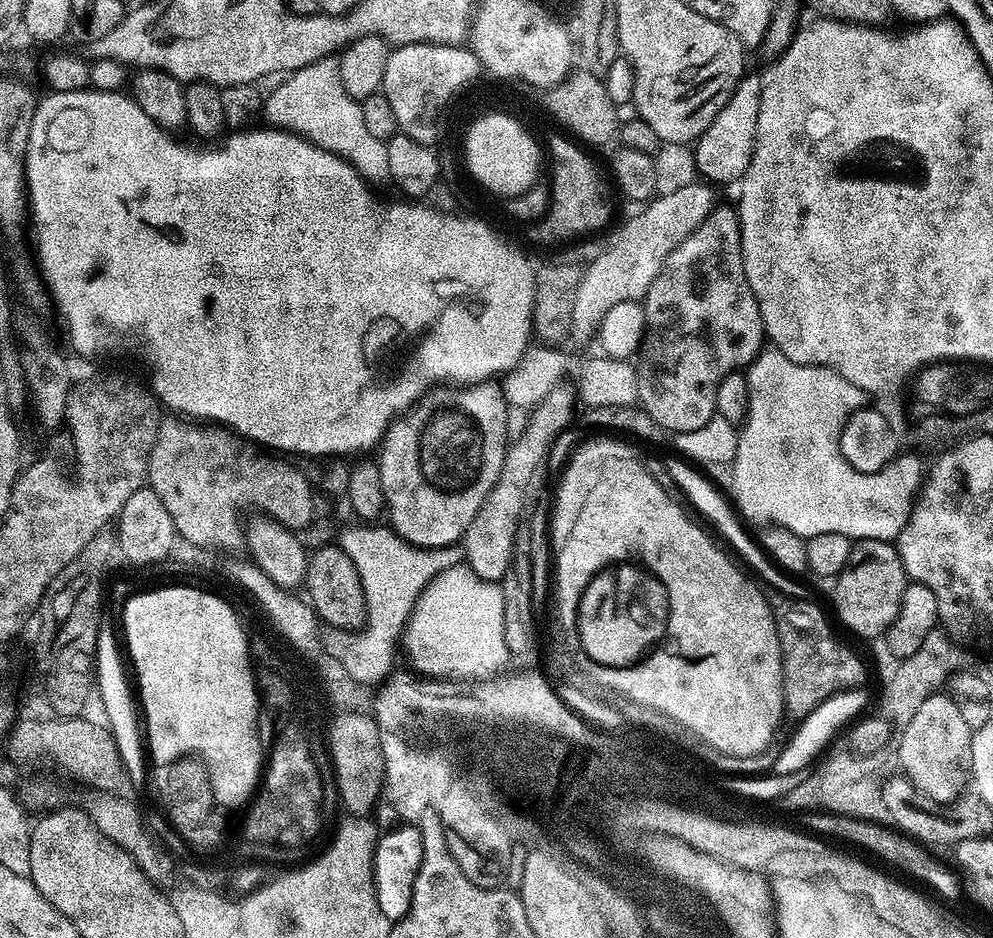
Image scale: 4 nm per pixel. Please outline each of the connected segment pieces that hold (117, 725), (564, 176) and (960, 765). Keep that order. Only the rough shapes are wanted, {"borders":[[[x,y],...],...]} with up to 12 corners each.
{"borders":[[[101,615],[94,684],[127,781],[148,780],[134,690]],[[573,139],[548,144],[554,166],[538,244],[604,227],[612,214],[597,164]],[[947,694],[900,733],[899,767],[932,804],[969,787],[973,731]]]}

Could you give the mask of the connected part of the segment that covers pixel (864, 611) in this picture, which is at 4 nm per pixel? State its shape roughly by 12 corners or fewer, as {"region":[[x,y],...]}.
{"region":[[858,540],[832,588],[856,636],[883,637],[904,587],[900,551]]}

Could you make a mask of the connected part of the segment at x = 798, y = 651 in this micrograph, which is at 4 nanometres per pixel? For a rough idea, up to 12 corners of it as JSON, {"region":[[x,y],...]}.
{"region":[[766,592],[799,725],[832,695],[863,689],[864,664],[811,598]]}

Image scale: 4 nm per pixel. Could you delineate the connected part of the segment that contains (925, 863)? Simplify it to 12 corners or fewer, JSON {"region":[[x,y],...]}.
{"region":[[807,811],[807,831],[860,846],[946,900],[961,877],[883,823]]}

